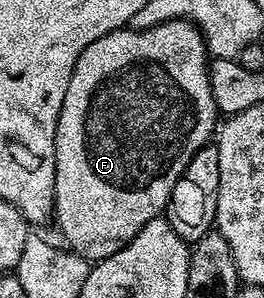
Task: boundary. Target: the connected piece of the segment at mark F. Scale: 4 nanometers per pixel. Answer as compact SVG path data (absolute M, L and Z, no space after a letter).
M174 18L168 22L162 22L151 26L148 30L124 28L113 30L110 34L101 36L93 44L81 52L77 64L73 68L73 76L69 80L69 92L65 92L65 104L59 113L59 123L55 133L55 212L54 221L59 221L59 230L68 247L74 253L82 254L88 260L108 258L113 252L117 252L120 244L129 241L137 232L147 230L152 225L155 217L166 211L168 202L171 201L171 193L177 184L177 180L189 168L189 162L202 146L212 141L217 130L217 111L213 92L211 91L211 72L209 69L209 51L207 43L203 40L203 33L194 22L186 18Z

